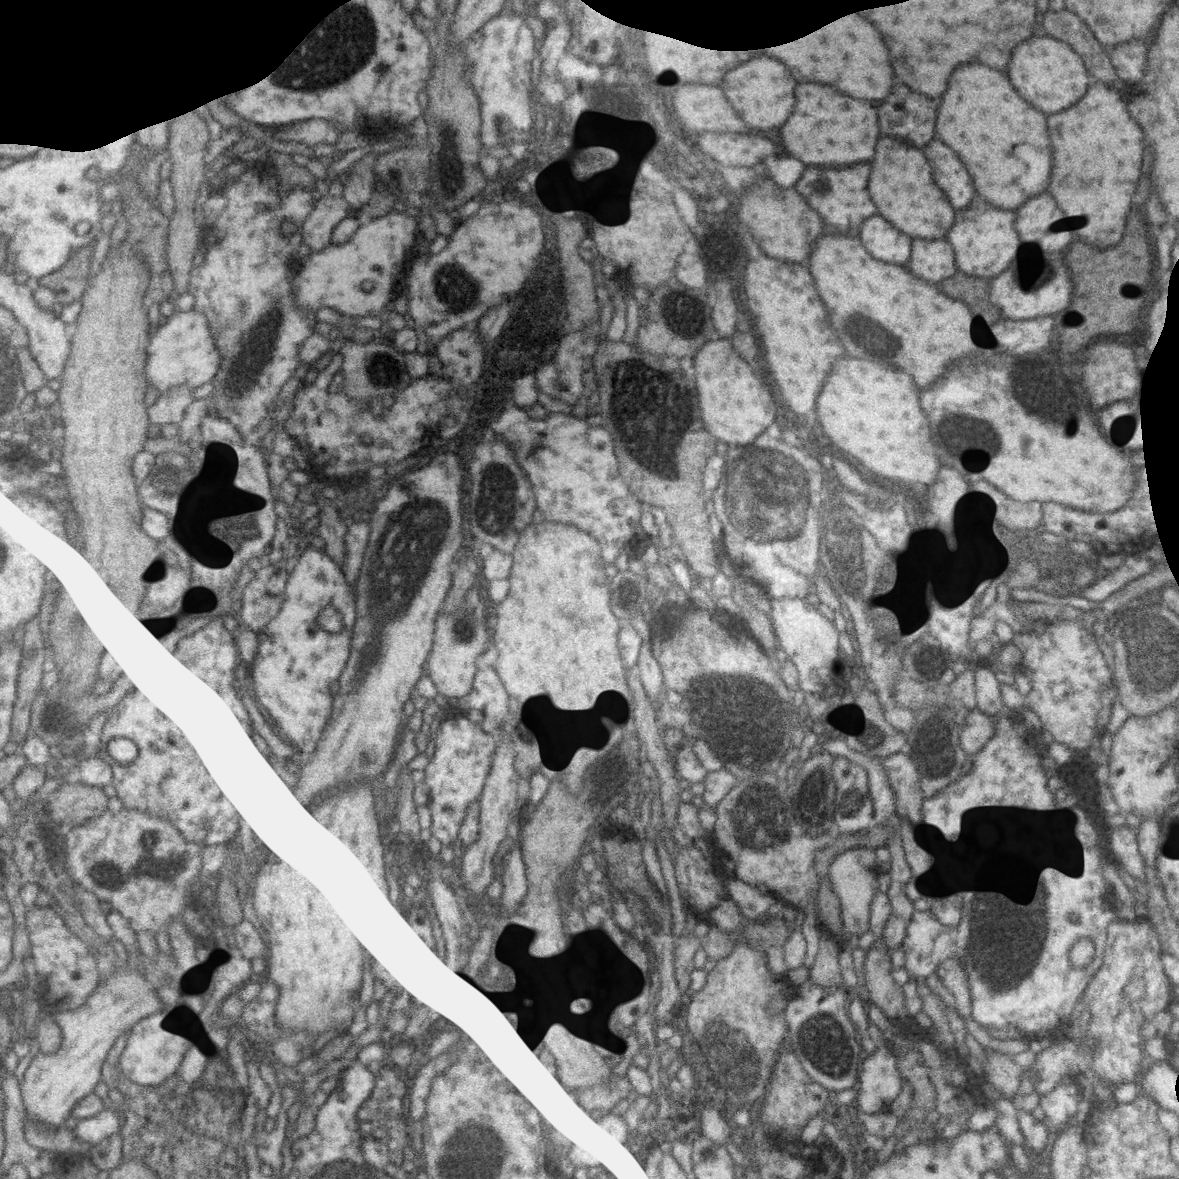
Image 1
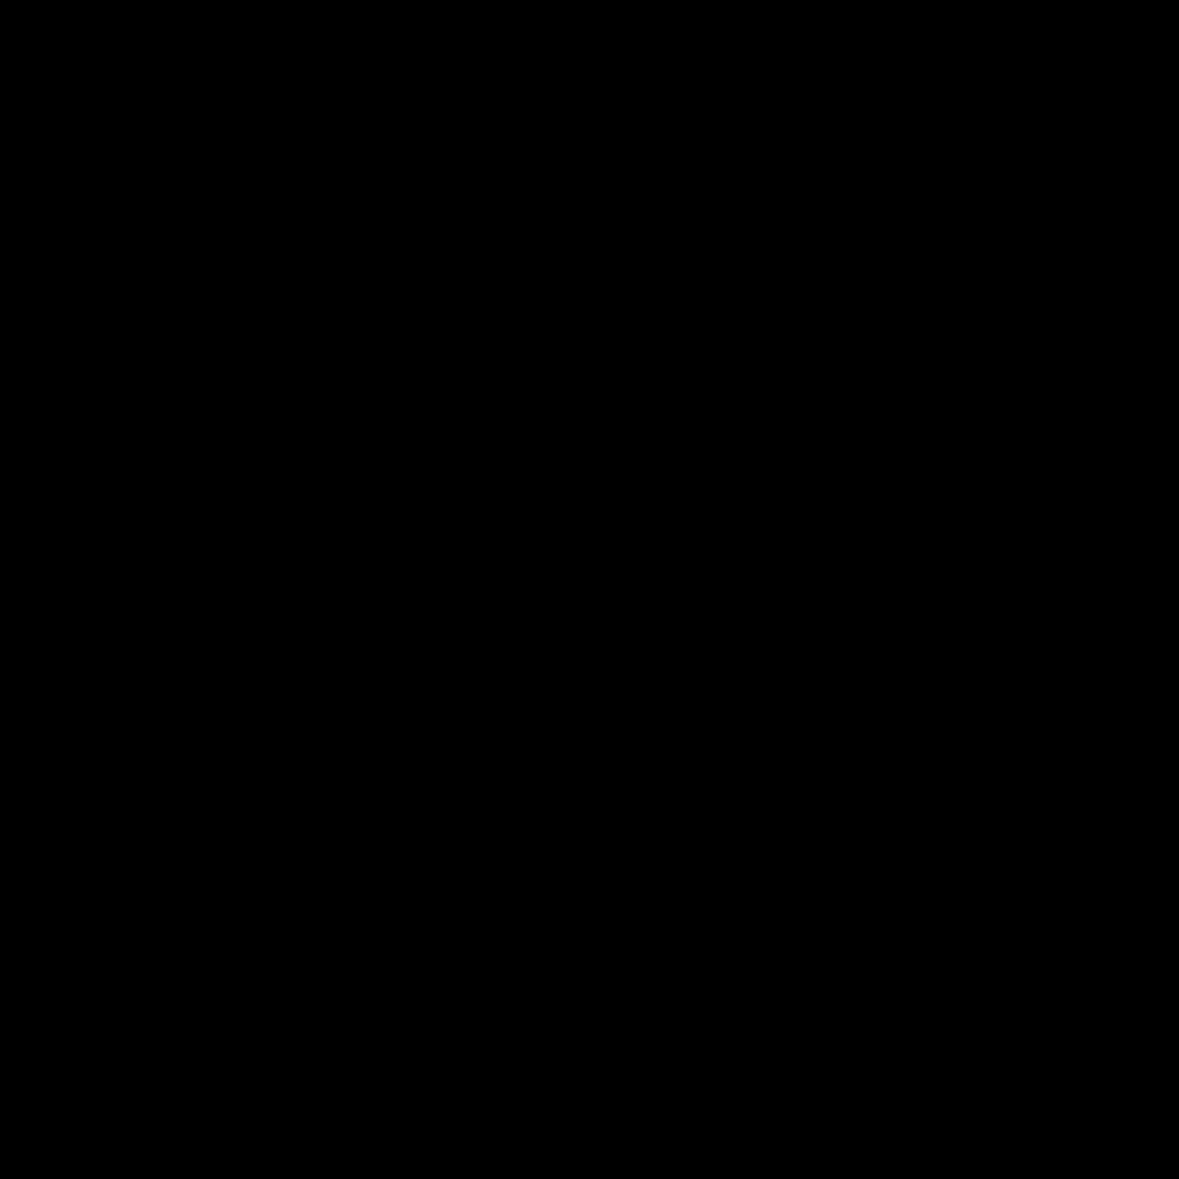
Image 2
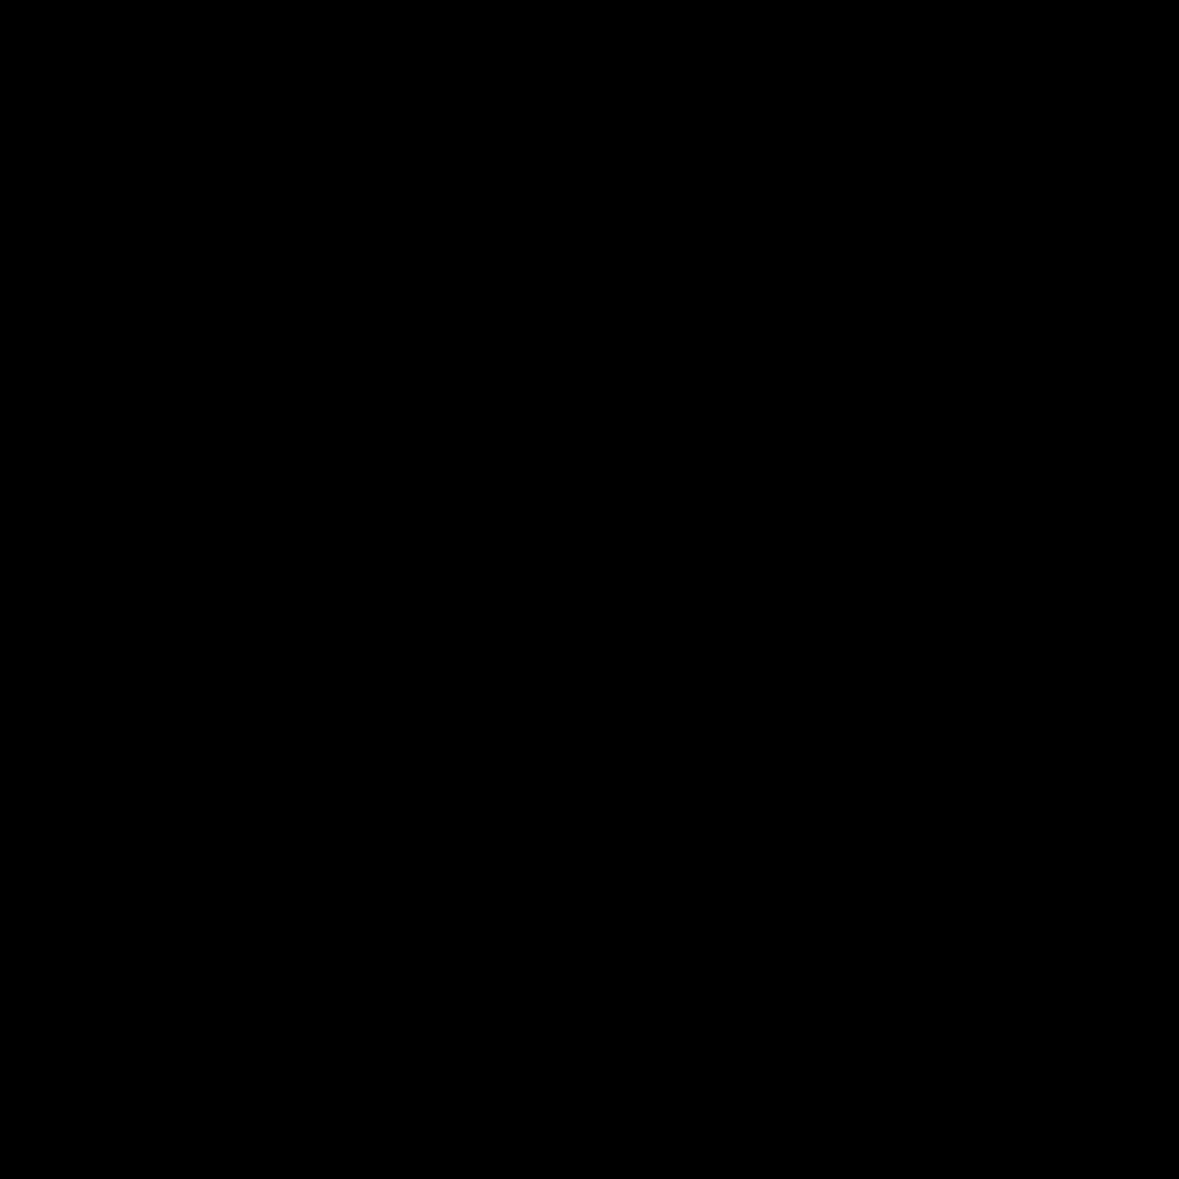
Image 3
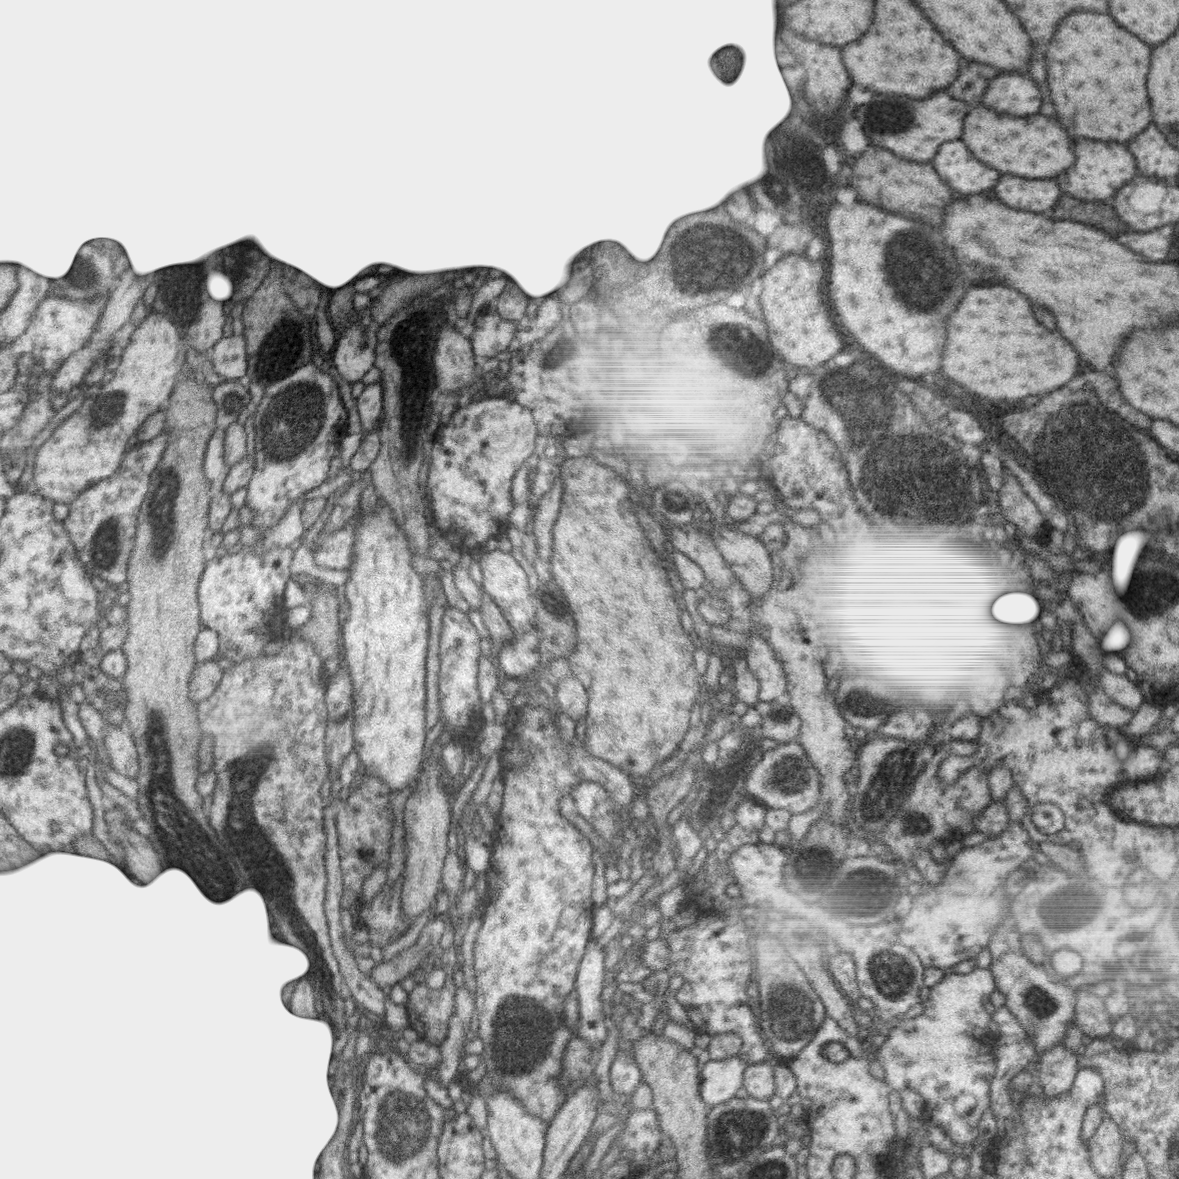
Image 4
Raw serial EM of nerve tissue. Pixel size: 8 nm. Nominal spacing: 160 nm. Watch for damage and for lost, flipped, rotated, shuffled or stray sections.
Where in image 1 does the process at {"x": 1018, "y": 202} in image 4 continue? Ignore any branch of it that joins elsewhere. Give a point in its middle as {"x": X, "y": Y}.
{"x": 932, "y": 260}

